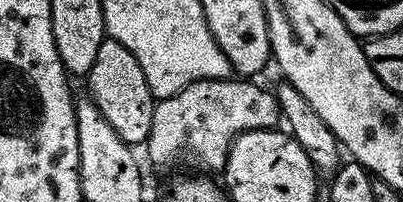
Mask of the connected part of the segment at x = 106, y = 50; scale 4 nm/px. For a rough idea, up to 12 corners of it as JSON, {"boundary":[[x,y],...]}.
{"boundary":[[107,37],[88,81],[116,134],[151,134],[156,99],[136,56]]}

